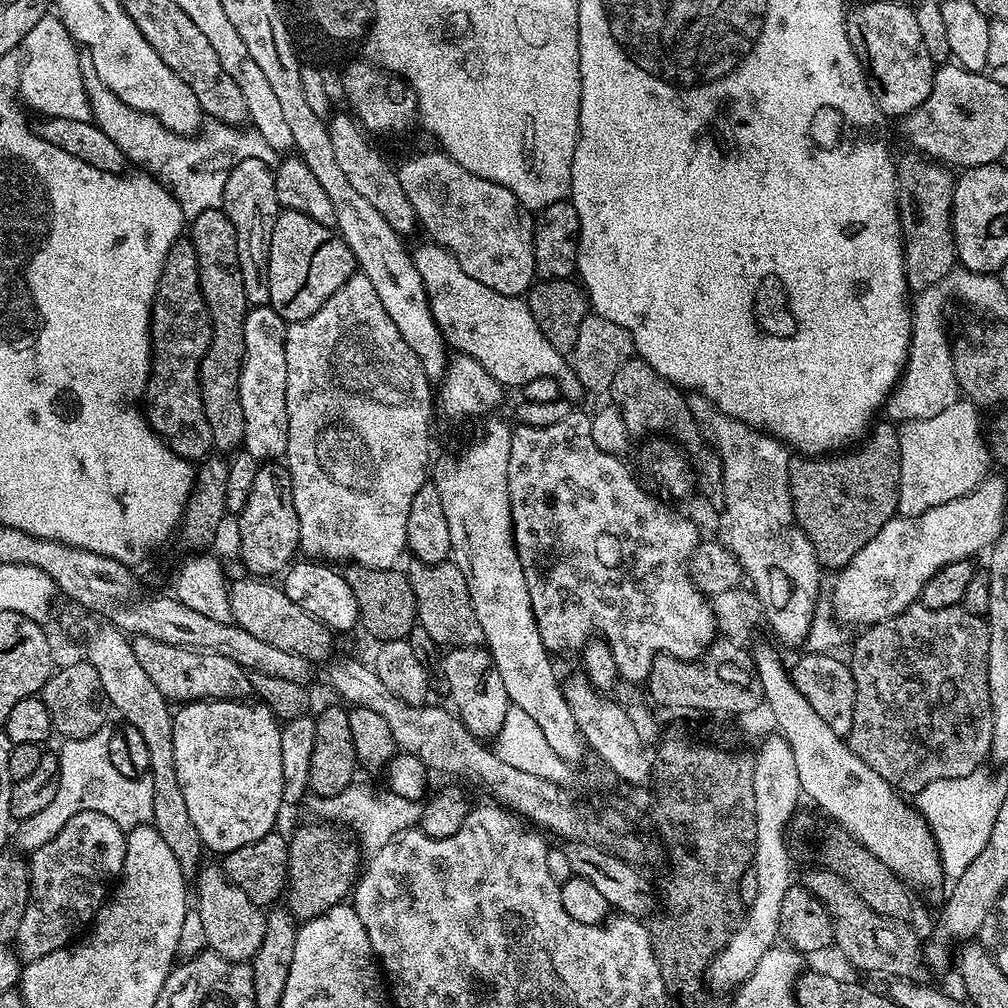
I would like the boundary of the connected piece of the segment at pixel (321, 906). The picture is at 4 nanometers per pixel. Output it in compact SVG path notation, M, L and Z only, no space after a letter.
M332 822L304 824L288 840L288 883L286 885L286 907L297 921L312 920L330 910L335 904L343 904L349 899L354 885L362 871L362 849L351 831Z

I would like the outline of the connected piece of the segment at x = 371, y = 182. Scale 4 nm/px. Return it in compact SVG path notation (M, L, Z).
M347 111L335 112L327 117L326 123L338 166L346 173L346 178L352 183L354 190L358 190L358 194L362 194L362 198L366 198L366 202L370 202L370 206L374 206L374 210L378 210L378 214L382 214L382 218L390 222L395 232L408 238L412 231L417 231L418 221L410 198L406 198L406 190L402 190L397 169L391 168L387 158L368 141L371 139L360 127L355 116Z

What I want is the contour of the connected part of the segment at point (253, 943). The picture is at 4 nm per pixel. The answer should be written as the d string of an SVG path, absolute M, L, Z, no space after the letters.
M205 863L201 867L194 883L194 912L200 915L200 928L204 931L204 940L211 951L235 964L251 961L258 948L262 946L262 938L266 938L266 912L261 905L250 902L246 894L238 886L228 881L224 869L219 863Z

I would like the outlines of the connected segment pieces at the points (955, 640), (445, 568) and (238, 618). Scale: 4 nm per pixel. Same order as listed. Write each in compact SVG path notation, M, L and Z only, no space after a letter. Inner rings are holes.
M917 602L902 610L902 614L869 624L861 632L864 633L857 638L850 659L856 687L854 722L846 737L850 750L901 794L921 792L930 782L942 778L974 774L984 759L989 759L994 734L987 619L970 614L963 606L930 610Z
M412 562L412 565L406 568L406 575L410 582L410 590L414 590L419 627L424 628L426 634L430 634L436 645L449 649L478 648L484 644L482 625L478 623L478 614L474 614L466 578L462 578L462 570L458 570L456 564Z
M264 578L247 579L231 581L228 590L228 605L232 611L232 620L242 630L246 630L246 634L254 634L254 638L270 642L270 646L278 646L278 650L303 656L309 662L324 659L327 661L333 655L331 654L332 639L334 639L332 629L306 610L302 610L302 606L290 602L290 598L286 598L279 583L269 582Z

